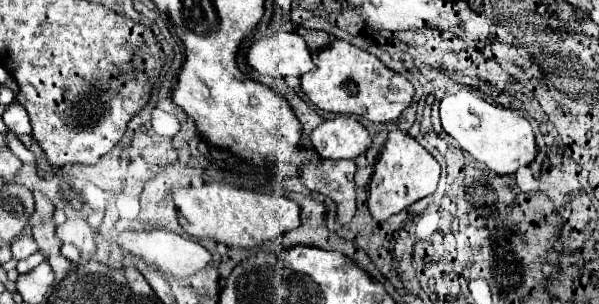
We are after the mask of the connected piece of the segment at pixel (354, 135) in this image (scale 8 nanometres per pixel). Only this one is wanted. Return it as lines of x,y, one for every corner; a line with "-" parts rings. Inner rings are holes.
338,116
334,120
322,122
310,136
312,146
324,160
340,160
340,158
358,158
370,146
368,130
350,116

